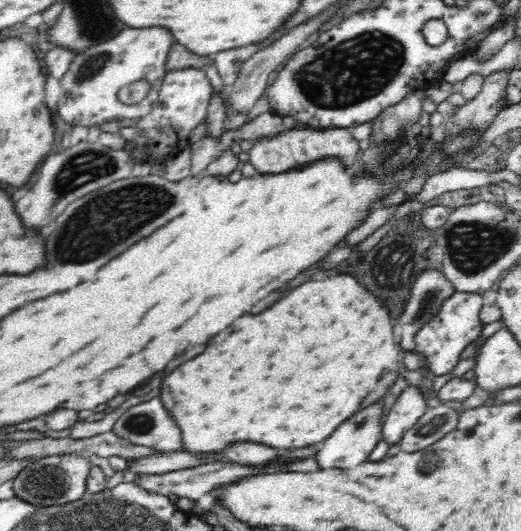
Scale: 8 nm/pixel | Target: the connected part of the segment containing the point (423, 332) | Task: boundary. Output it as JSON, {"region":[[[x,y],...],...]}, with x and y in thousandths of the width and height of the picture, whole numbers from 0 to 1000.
{"region":[[[875,548],[852,565],[845,574],[845,584],[798,623],[795,631],[798,657],[816,672],[823,697],[833,706],[845,708],[864,701],[883,680],[883,670],[898,648],[914,640],[929,614],[917,601],[925,576],[921,554]]]}

